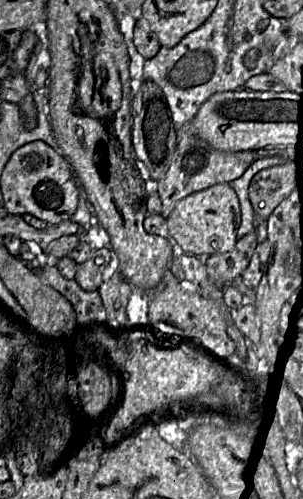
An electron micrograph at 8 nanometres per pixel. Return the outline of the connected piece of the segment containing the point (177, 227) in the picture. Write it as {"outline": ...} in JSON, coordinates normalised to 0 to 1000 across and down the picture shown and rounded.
{"outline":[[[729,367],[640,385],[584,405],[548,439],[554,475],[591,505],[686,515],[772,499],[795,451],[785,395],[756,369]]]}

